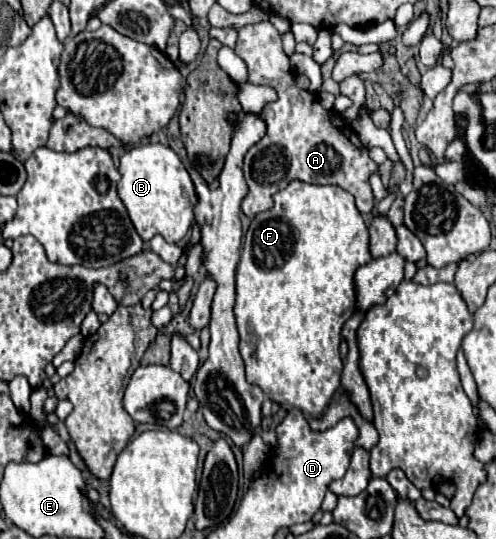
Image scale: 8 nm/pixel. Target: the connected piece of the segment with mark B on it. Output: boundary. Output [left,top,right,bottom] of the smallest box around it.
[119,143,197,243]

